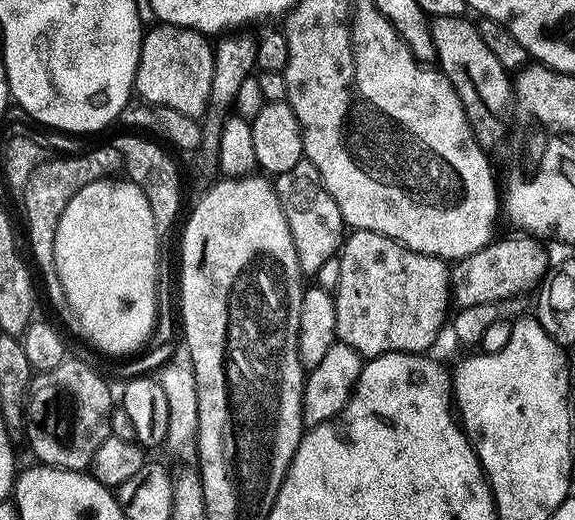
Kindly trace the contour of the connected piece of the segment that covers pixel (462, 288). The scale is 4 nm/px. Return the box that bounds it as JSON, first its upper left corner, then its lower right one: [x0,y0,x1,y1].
[451,235,551,309]

